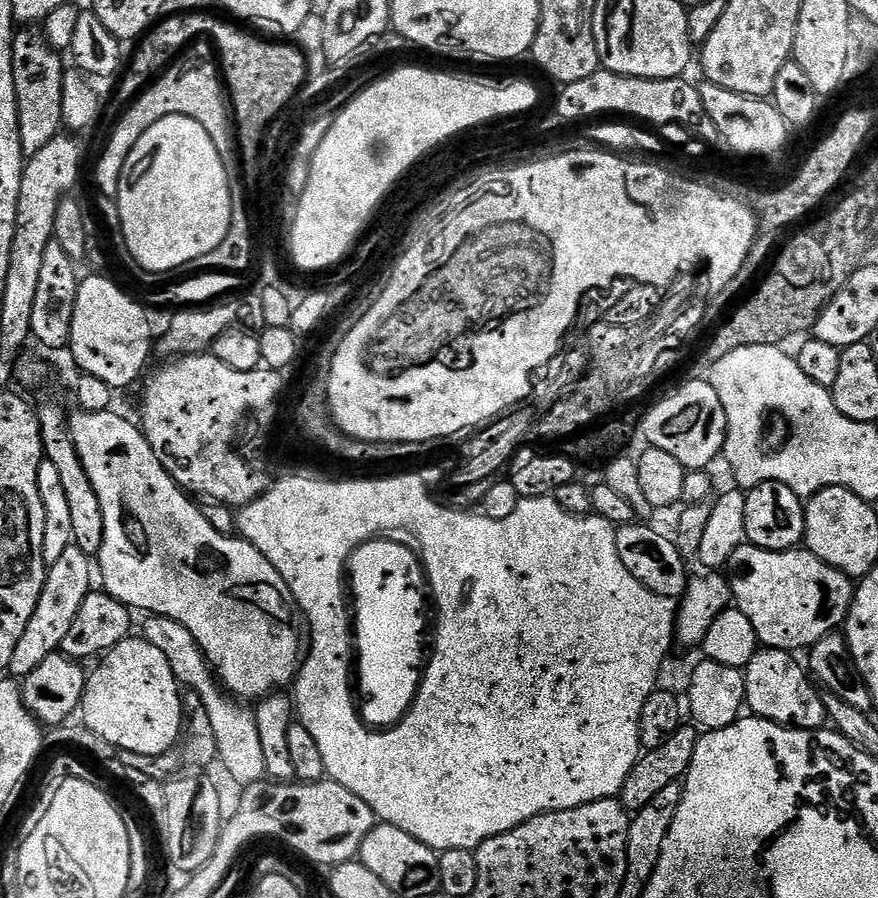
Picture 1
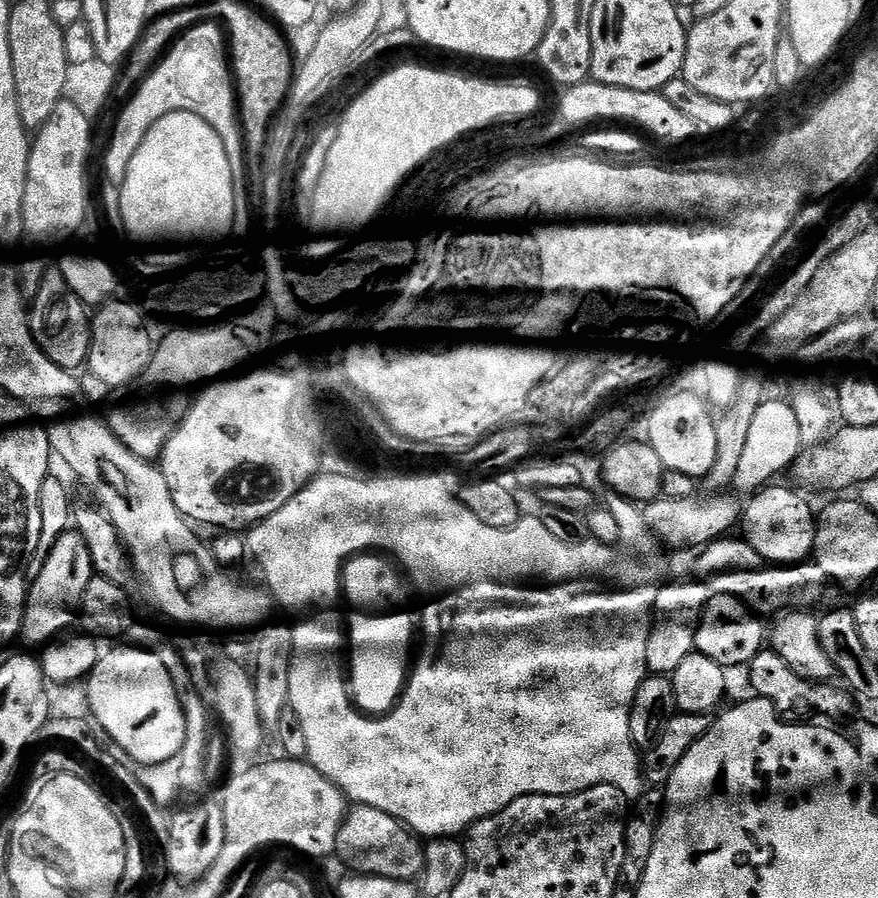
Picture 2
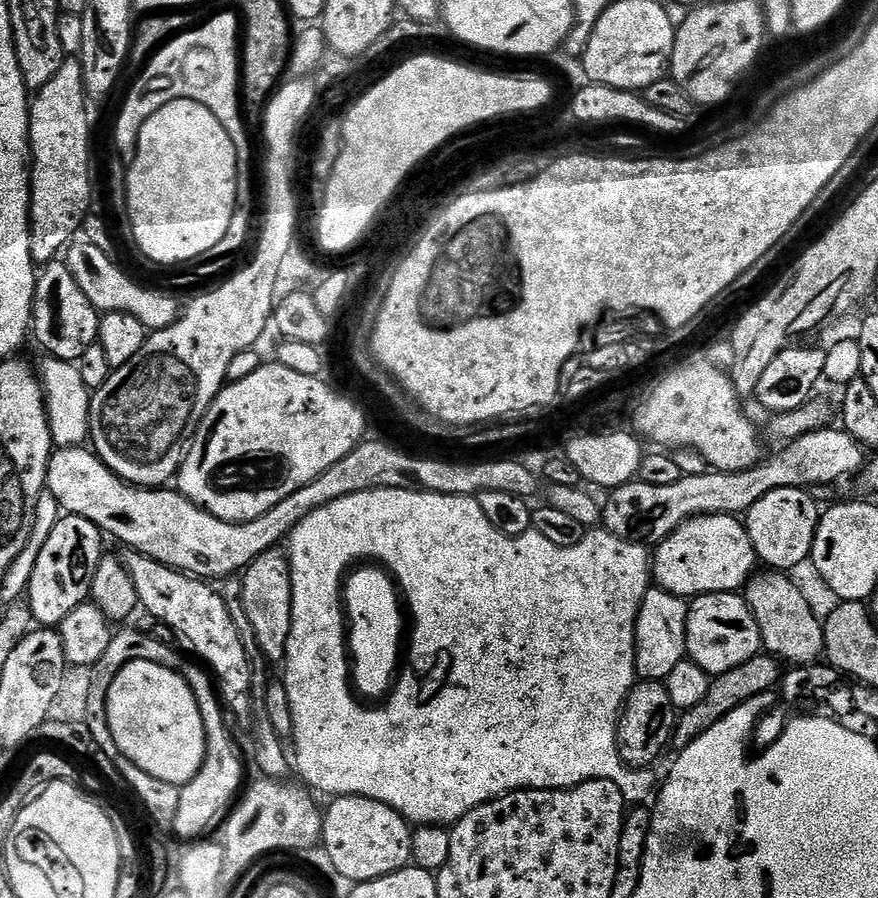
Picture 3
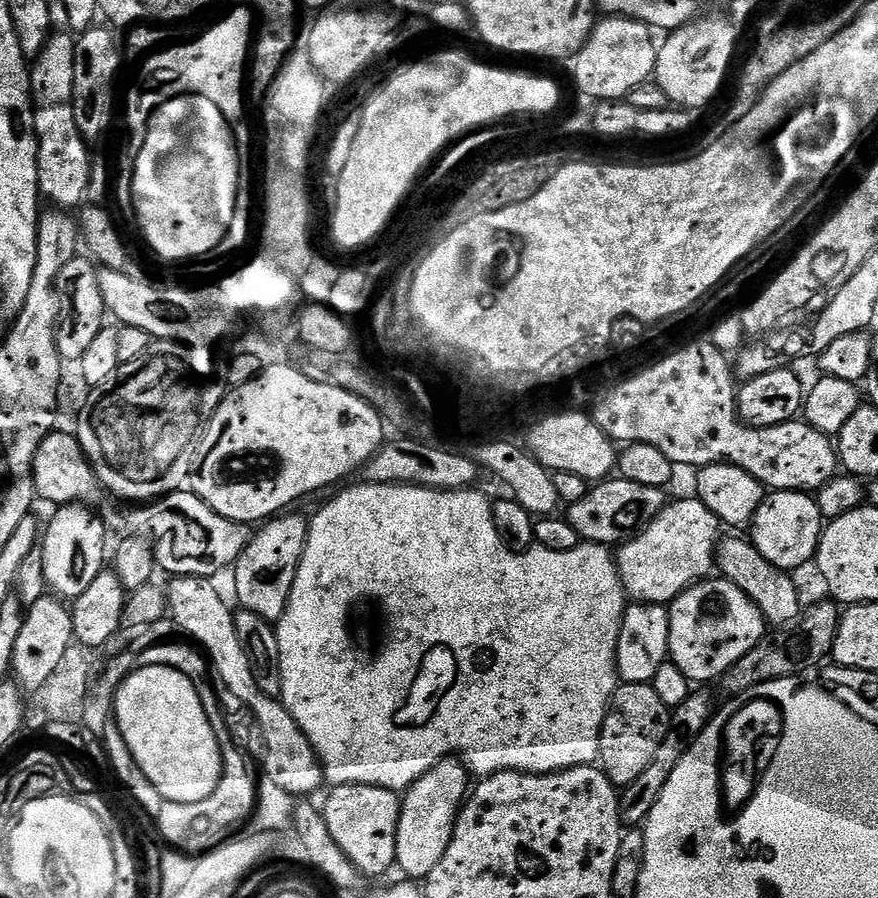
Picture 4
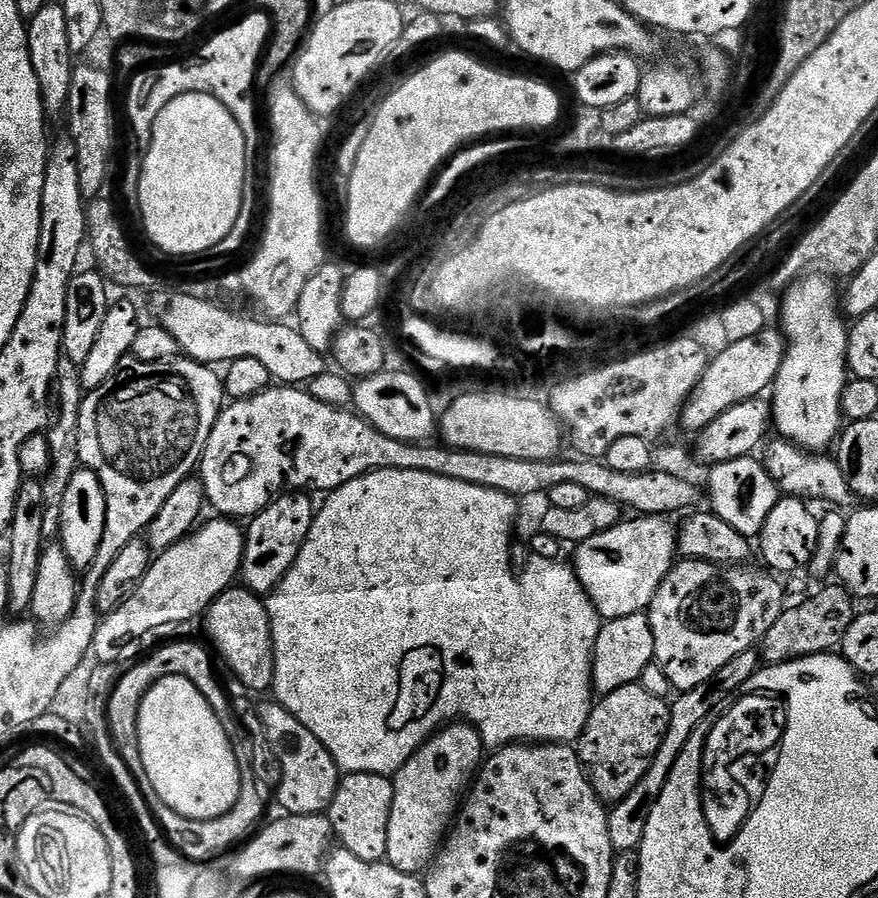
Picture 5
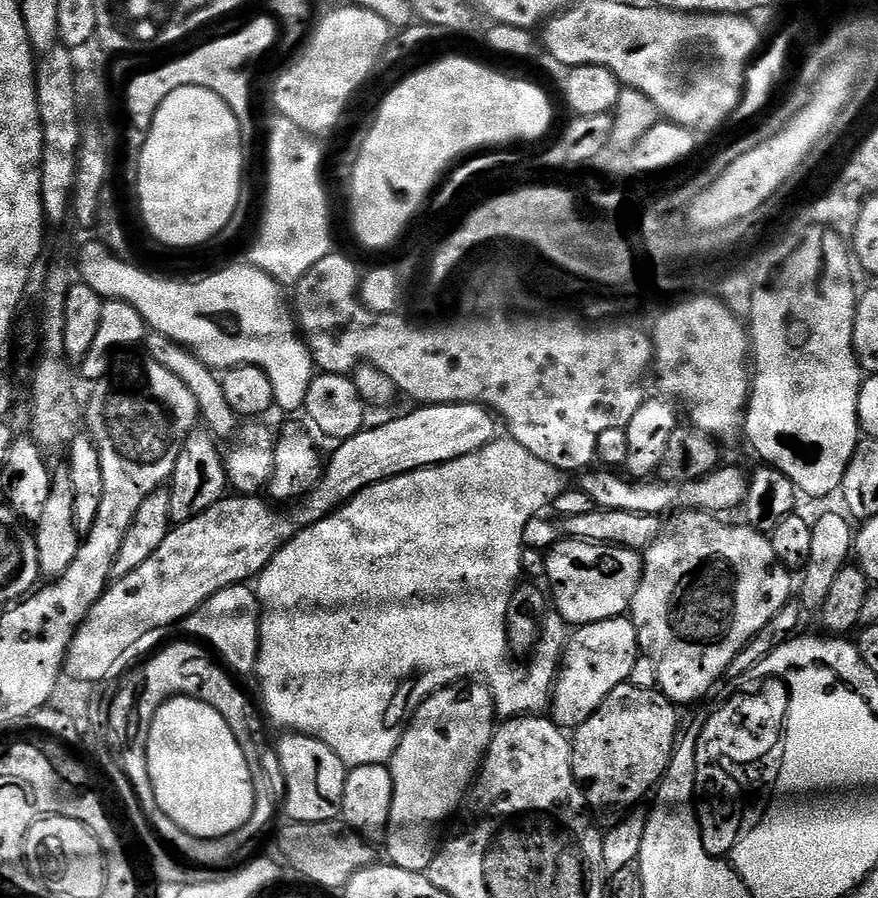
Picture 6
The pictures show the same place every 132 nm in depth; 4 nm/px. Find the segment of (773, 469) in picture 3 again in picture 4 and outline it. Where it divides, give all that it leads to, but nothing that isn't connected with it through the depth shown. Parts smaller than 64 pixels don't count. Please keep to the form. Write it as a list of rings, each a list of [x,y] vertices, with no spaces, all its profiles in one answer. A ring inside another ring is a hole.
[[[623,478],[601,480],[589,487],[586,498],[567,505],[566,521],[577,531],[579,539],[592,544],[613,544],[619,546],[640,535],[658,514],[662,514],[666,503],[665,489],[654,486],[641,486]]]

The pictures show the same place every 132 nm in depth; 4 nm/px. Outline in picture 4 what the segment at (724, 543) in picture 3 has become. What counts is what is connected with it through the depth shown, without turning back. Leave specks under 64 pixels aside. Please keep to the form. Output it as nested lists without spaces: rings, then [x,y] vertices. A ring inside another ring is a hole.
[[[695,498],[665,503],[662,514],[640,535],[619,545],[615,553],[627,599],[642,604],[671,605],[693,584],[707,580],[717,567],[716,553],[722,541],[722,525],[702,501]]]

